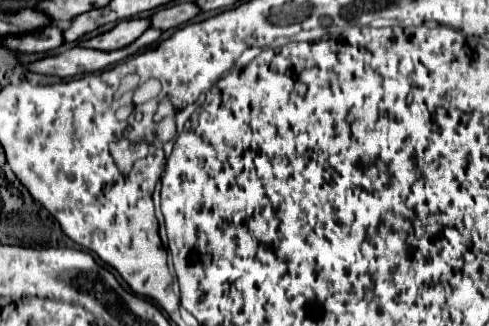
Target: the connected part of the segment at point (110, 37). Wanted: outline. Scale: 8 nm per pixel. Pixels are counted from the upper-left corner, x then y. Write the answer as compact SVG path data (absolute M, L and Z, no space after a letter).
M143 18L121 20L109 32L93 36L93 38L81 42L79 46L91 48L91 50L117 50L117 48L123 48L123 46L131 44L133 40L137 40L137 36L141 36L147 28L149 28L149 20L143 20Z

